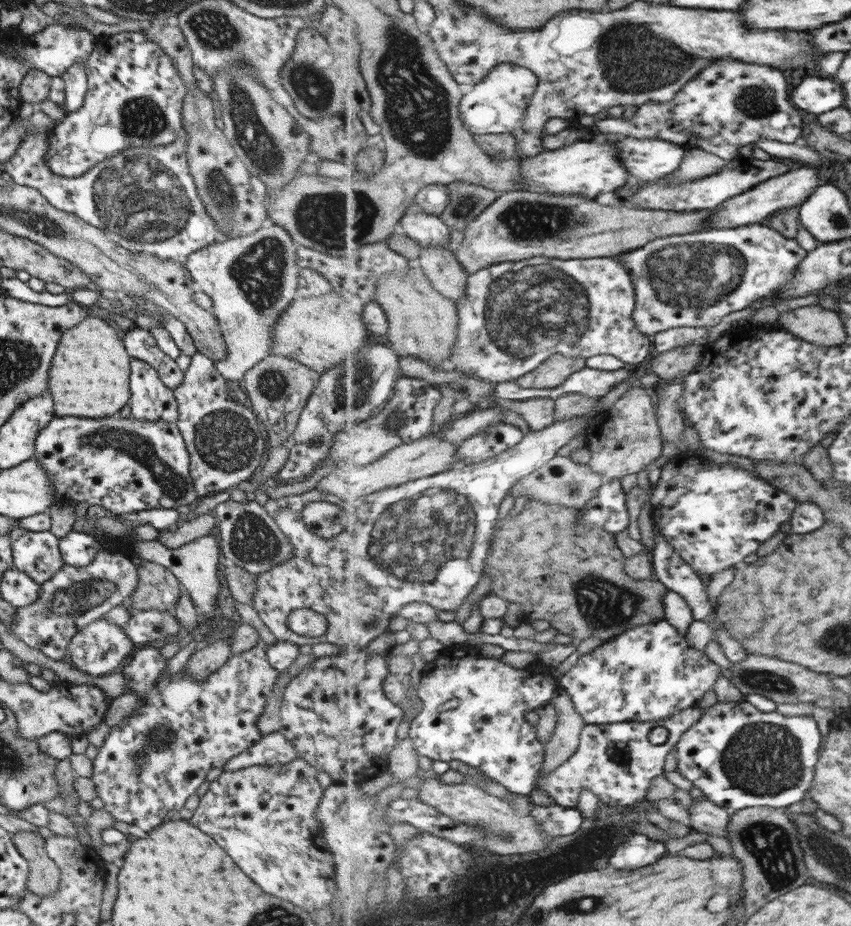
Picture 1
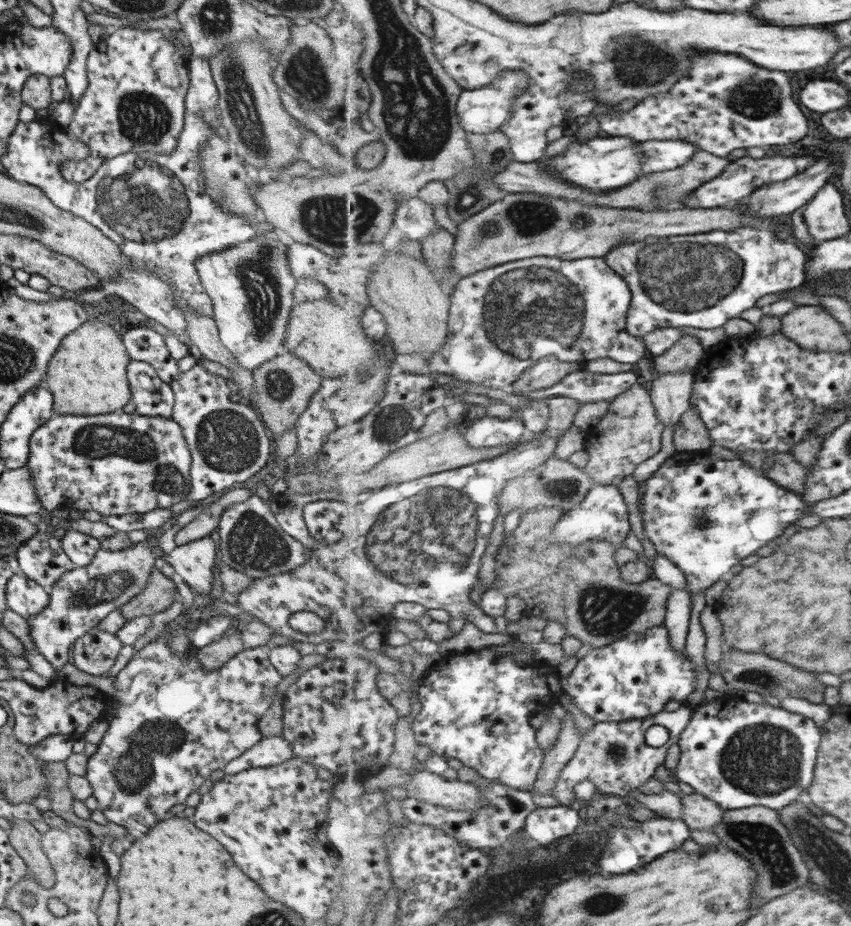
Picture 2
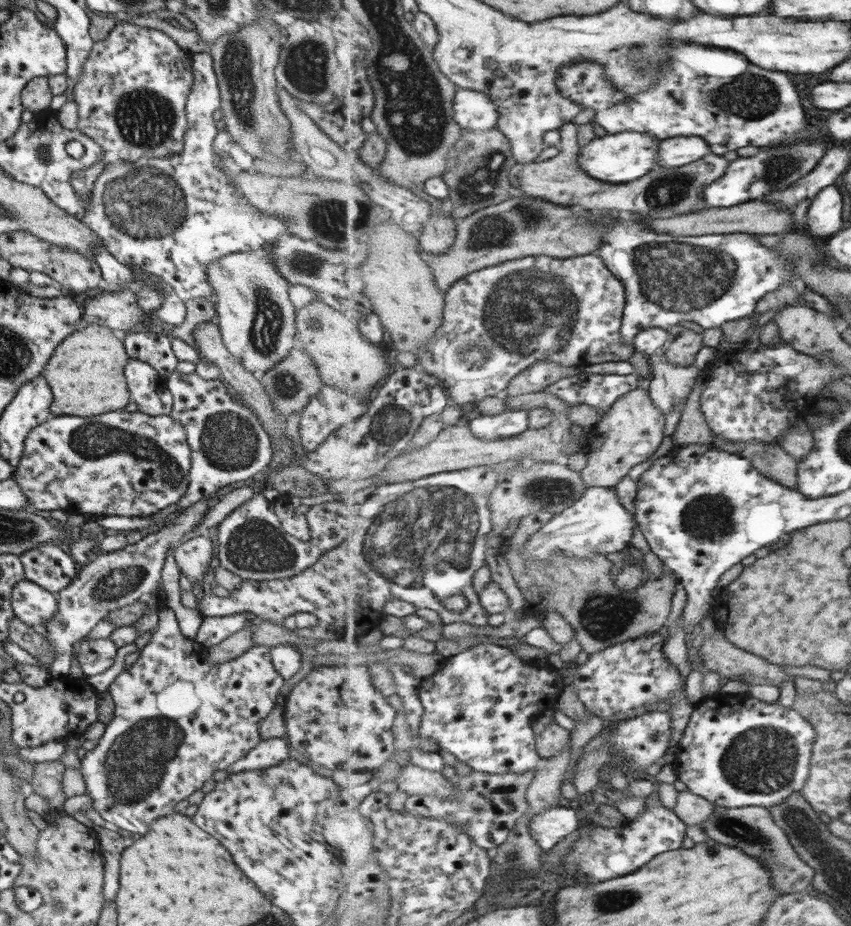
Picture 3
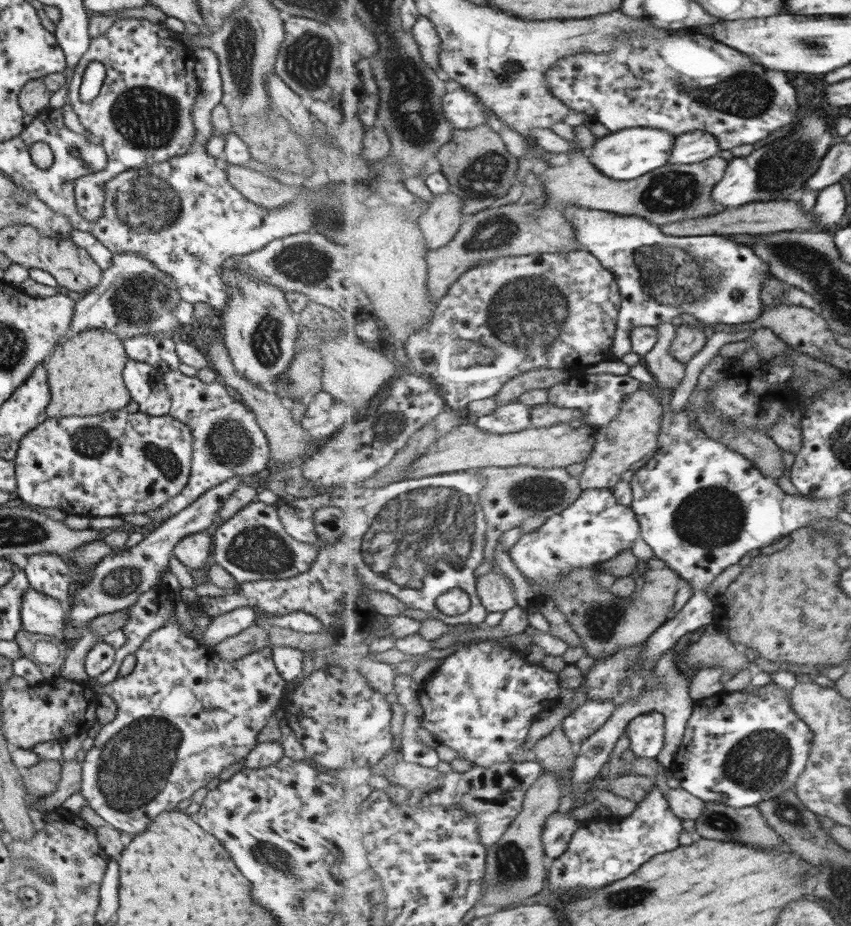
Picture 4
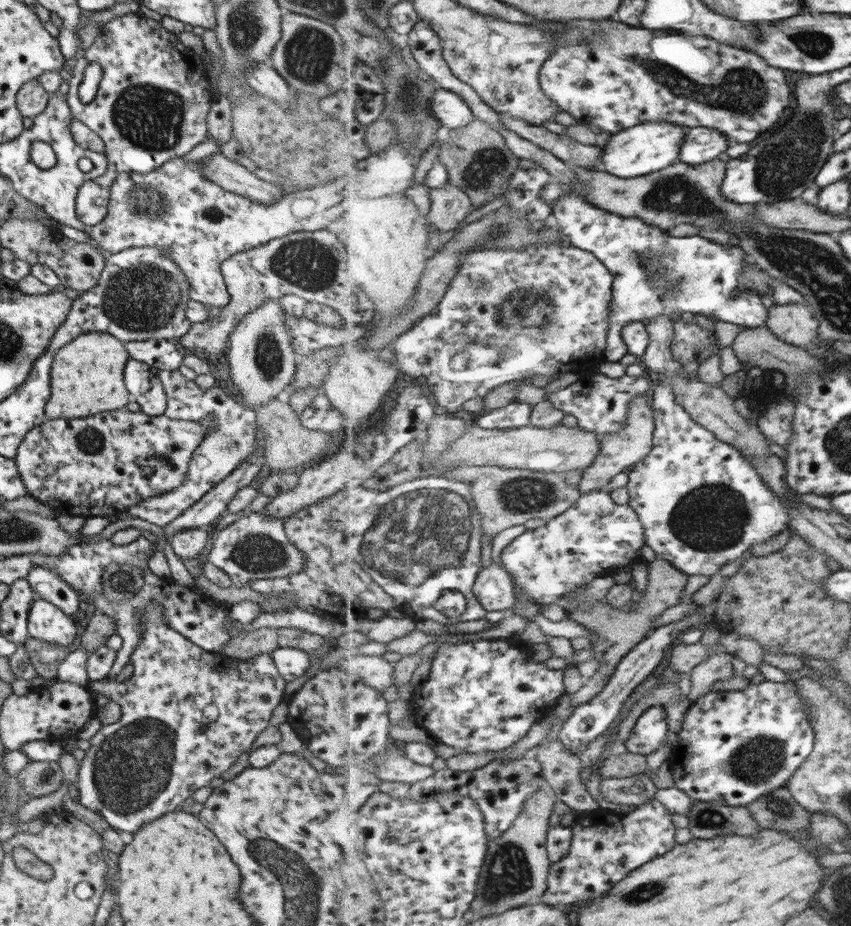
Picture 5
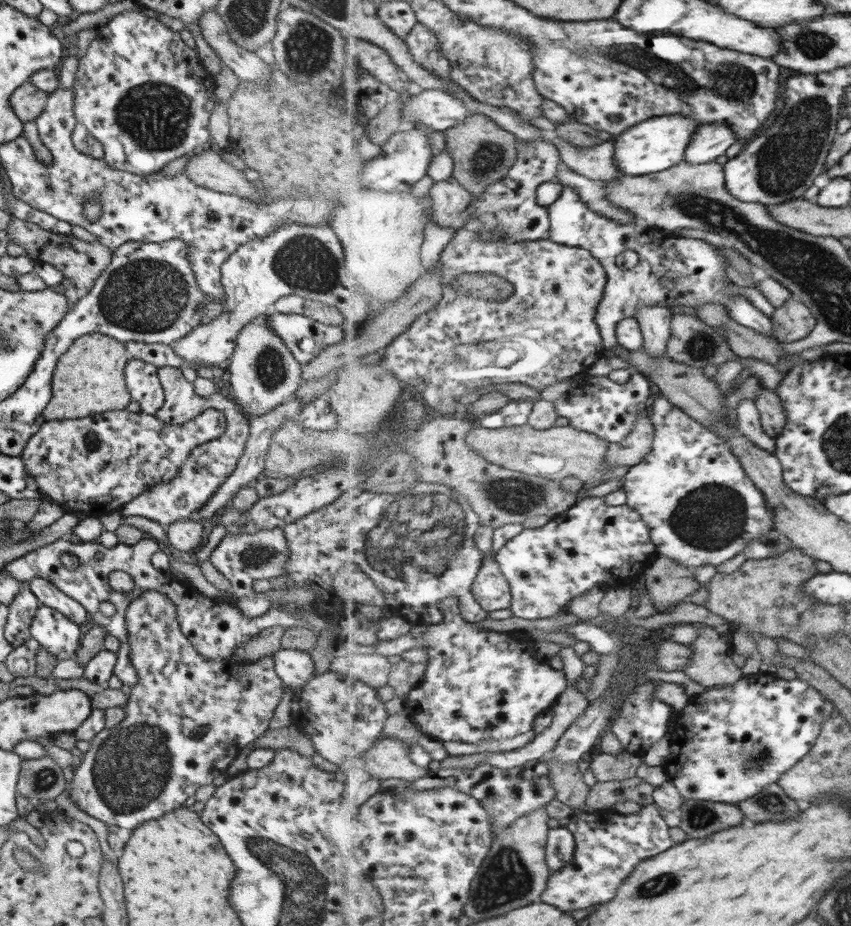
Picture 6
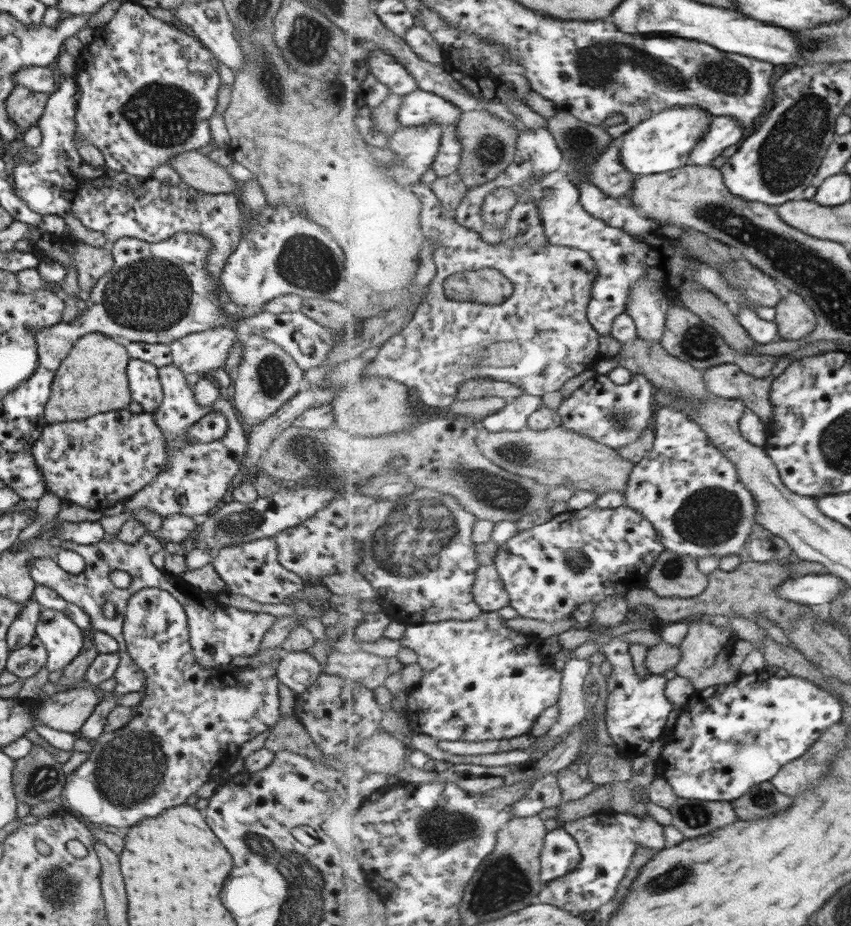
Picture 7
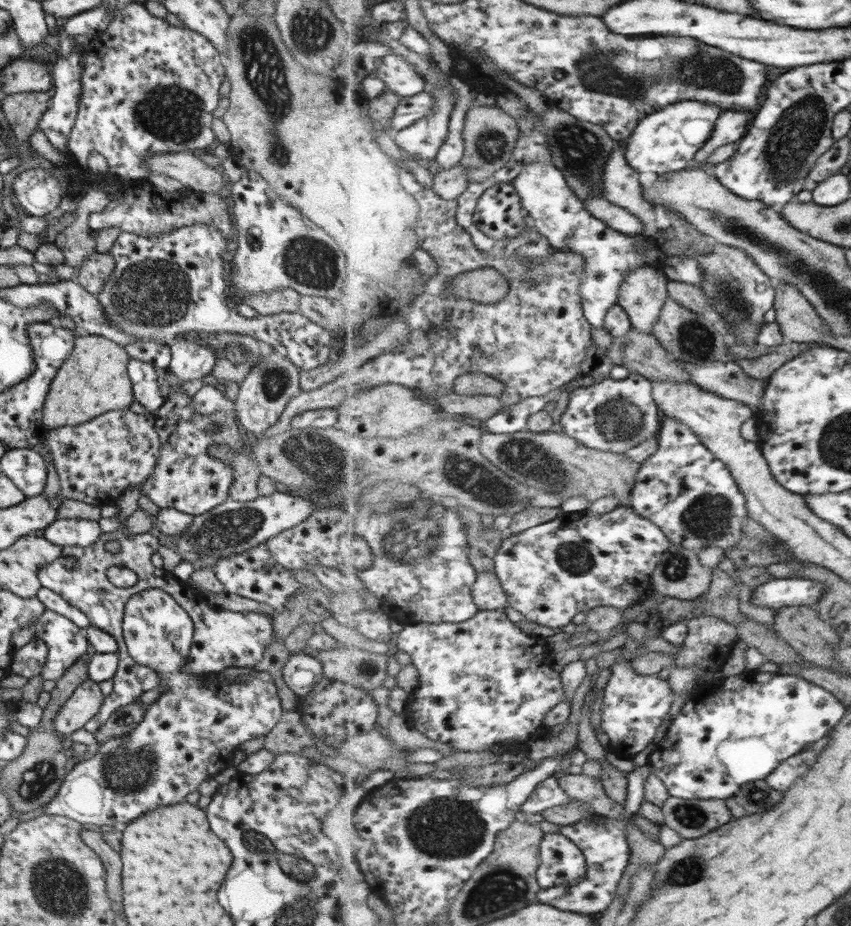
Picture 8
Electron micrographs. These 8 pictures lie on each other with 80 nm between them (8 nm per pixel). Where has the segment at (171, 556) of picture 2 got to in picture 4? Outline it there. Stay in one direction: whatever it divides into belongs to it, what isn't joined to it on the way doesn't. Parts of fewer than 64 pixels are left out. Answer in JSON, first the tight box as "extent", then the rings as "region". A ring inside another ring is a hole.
{"extent":[171,531,210,568],"region":[[[199,531],[180,538],[172,548],[171,555],[186,568],[204,568],[210,543],[210,535],[206,531]]]}

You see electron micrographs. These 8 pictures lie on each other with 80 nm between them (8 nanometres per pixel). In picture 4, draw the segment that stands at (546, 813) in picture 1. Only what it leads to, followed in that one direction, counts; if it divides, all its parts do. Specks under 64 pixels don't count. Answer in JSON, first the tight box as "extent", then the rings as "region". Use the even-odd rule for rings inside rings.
{"extent":[544,811,582,861],"region":[[[570,811],[553,812],[544,825],[544,847],[549,861],[559,858],[570,845],[572,836],[582,823],[571,817]]]}

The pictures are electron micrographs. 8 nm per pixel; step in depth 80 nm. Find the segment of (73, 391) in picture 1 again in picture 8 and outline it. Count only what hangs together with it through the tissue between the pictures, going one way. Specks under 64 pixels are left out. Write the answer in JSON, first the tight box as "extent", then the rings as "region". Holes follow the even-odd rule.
{"extent":[41,334,134,430],"region":[[[81,334],[75,337],[72,350],[51,379],[42,404],[41,422],[46,430],[77,426],[110,410],[127,409],[134,401],[126,373],[128,357],[123,347],[102,336]]]}

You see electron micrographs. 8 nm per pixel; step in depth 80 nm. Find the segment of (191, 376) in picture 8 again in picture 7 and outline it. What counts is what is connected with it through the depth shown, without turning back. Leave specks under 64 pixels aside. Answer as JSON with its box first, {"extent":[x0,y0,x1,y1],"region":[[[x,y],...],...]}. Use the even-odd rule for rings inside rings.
{"extent":[169,326,237,375],"region":[[[230,326],[208,328],[175,340],[169,345],[172,365],[184,374],[209,375],[224,365],[237,333]]]}

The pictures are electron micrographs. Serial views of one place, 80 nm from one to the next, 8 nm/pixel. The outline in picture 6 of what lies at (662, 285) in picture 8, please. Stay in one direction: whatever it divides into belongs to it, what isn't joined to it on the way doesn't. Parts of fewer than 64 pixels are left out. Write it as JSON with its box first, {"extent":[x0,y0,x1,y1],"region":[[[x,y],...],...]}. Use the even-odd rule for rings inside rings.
{"extent":[636,307,674,358],"region":[[[645,307],[636,314],[639,321],[645,346],[649,356],[667,358],[667,346],[672,333],[672,318],[674,314],[669,307]]]}

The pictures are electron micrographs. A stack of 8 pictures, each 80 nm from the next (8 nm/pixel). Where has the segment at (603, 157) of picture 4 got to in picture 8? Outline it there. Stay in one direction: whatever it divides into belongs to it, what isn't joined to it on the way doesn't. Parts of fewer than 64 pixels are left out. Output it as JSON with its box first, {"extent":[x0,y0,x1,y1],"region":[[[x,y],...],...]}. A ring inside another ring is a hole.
{"extent":[627,100,724,176],"region":[[[688,100],[650,114],[636,126],[627,142],[627,162],[637,172],[654,172],[658,176],[689,167],[712,137],[723,111],[724,108],[715,103]]]}

